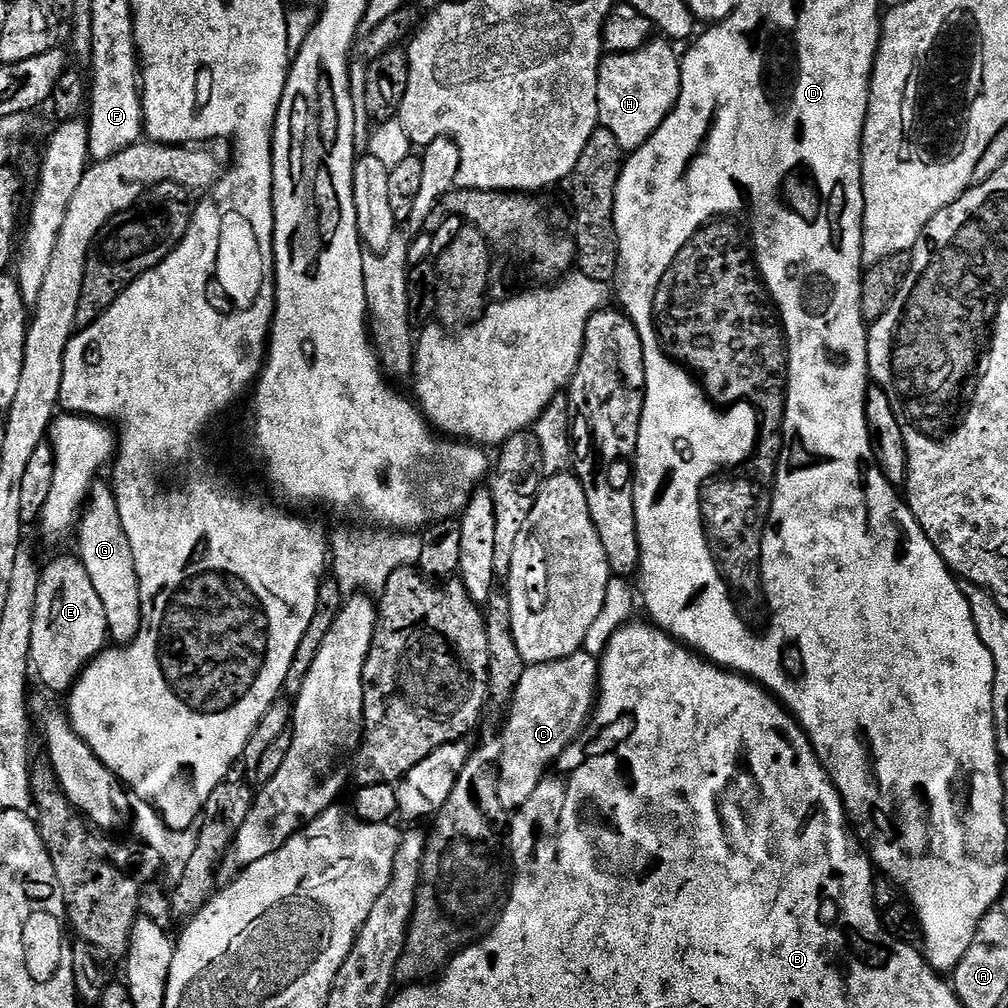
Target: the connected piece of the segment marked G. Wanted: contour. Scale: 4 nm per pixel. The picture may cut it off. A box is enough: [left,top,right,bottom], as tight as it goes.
[77,483,142,645]

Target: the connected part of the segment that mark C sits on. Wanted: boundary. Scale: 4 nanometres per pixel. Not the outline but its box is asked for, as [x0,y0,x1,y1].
[498,650,600,814]

